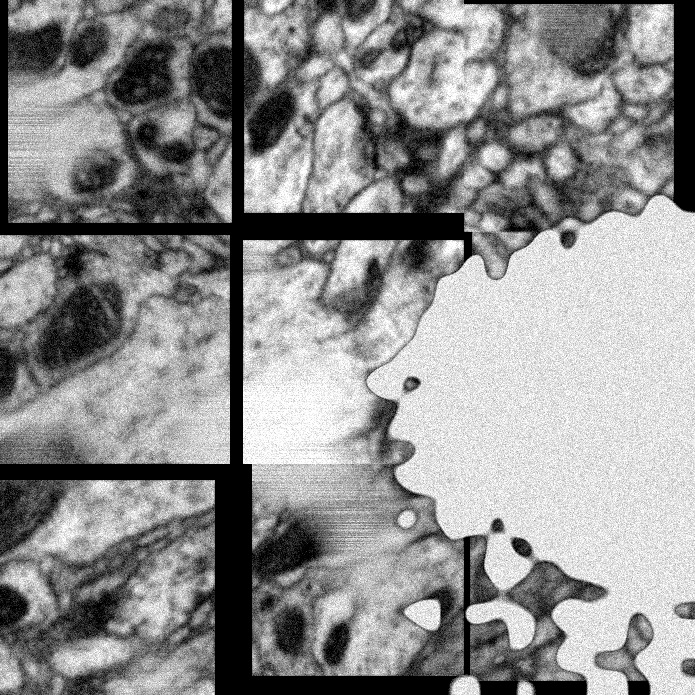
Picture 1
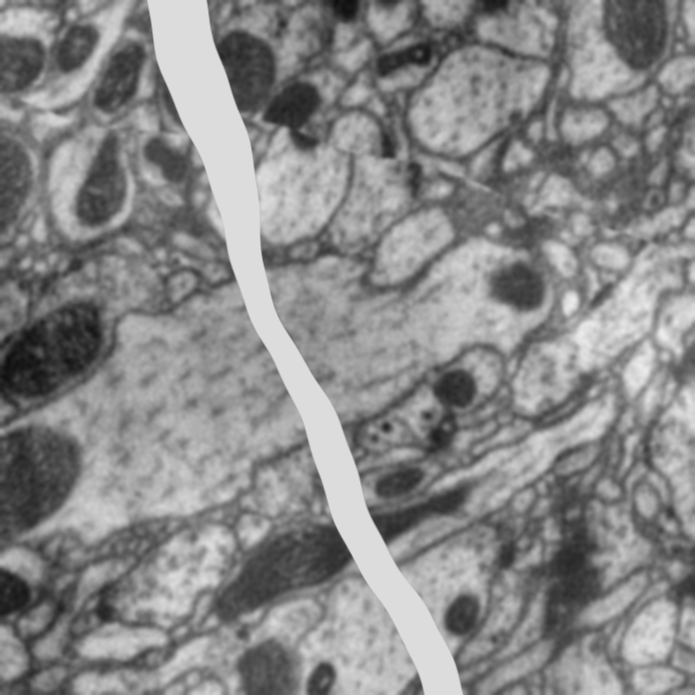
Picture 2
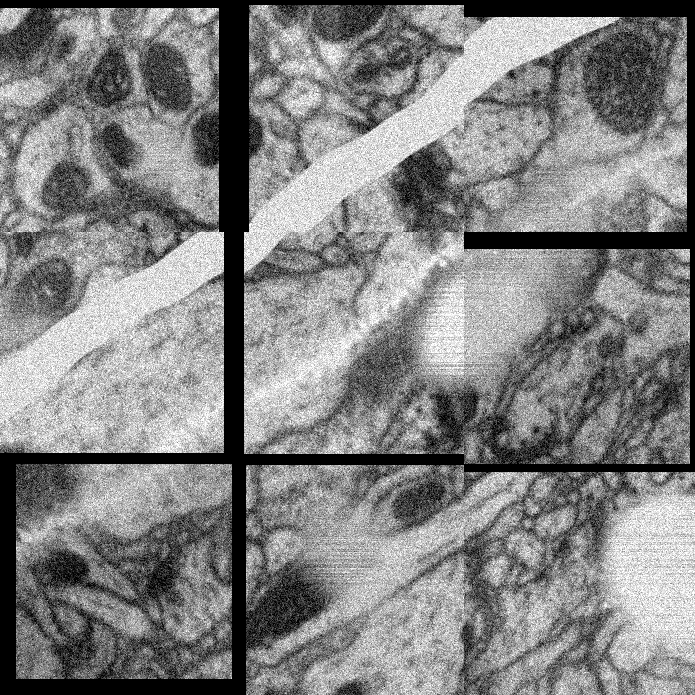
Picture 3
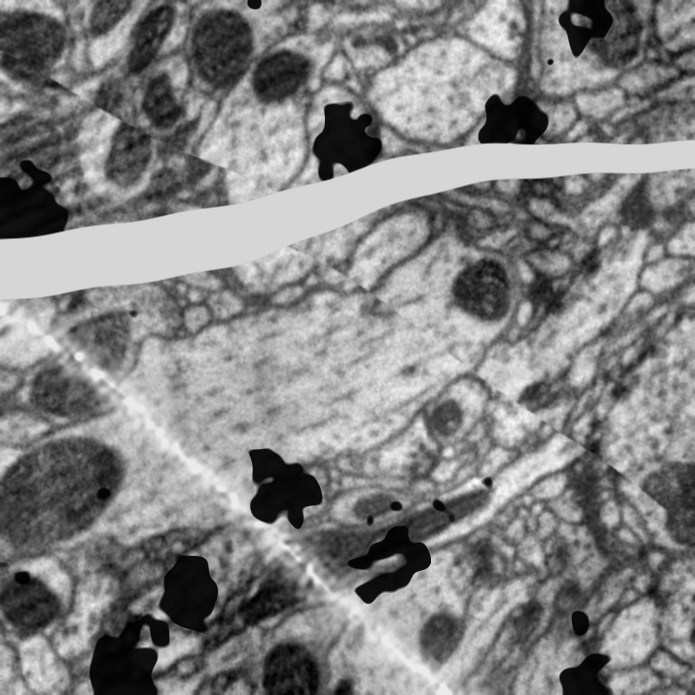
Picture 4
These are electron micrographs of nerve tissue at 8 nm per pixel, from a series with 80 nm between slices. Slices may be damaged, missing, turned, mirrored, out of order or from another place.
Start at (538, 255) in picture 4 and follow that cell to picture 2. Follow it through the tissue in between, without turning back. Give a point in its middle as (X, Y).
(613, 255)

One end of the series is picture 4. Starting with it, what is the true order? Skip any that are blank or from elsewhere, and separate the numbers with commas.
4, 2, 1, 3

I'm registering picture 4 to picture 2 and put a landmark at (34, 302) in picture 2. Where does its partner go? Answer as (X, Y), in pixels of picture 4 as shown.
(57, 318)

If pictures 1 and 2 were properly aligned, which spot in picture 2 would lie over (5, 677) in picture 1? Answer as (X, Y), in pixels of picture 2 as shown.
(8, 663)

